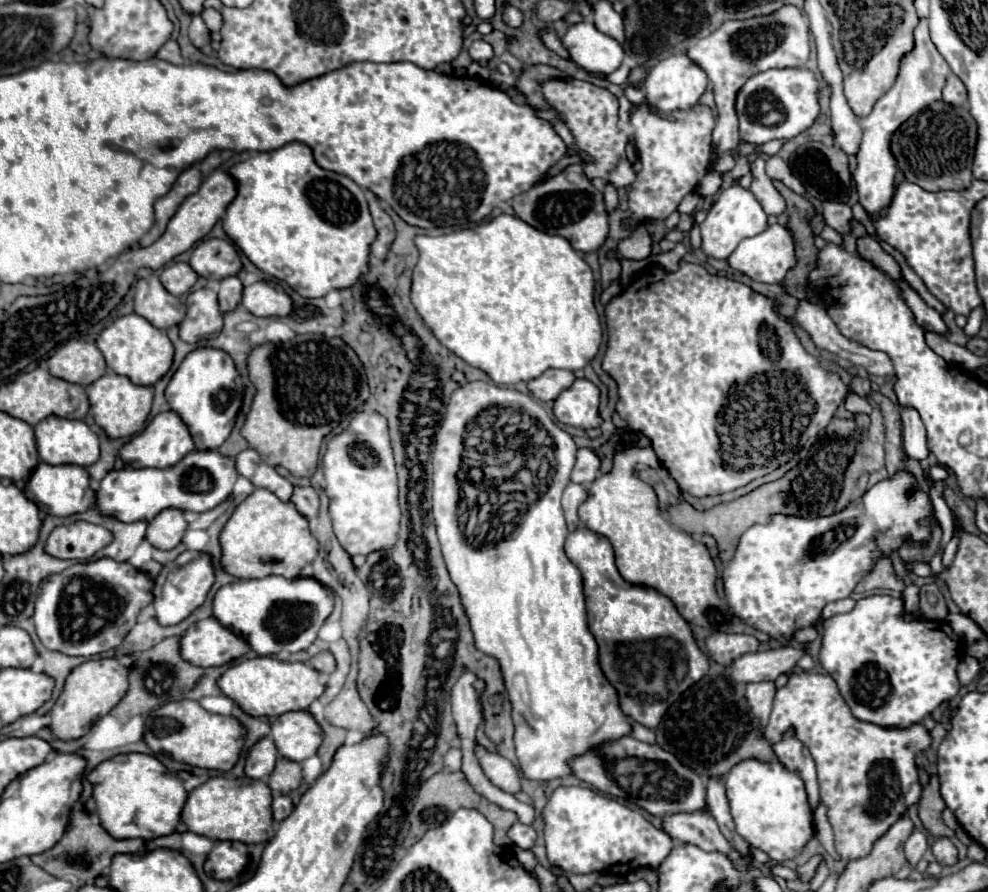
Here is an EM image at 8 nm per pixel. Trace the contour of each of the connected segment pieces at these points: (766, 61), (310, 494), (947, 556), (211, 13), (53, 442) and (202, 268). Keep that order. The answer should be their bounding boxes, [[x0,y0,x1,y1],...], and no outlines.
[[684,5,810,153],[292,487,320,521],[942,536,959,567],[202,9,222,31],[34,415,100,467],[190,239,242,281]]

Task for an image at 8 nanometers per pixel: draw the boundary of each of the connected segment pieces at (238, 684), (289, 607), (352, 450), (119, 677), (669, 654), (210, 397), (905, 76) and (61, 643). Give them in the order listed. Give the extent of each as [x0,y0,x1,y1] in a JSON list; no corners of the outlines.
[[216,657,324,717],[212,575,332,655],[322,413,400,555],[50,659,128,741],[564,527,708,729],[164,347,244,451],[852,19,950,217],[34,559,152,657]]

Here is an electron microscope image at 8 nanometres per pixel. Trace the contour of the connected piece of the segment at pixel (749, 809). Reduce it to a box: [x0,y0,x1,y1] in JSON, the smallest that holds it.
[724,759,814,859]

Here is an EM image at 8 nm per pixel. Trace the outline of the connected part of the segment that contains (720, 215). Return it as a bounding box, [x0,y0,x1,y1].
[700,151,768,259]

